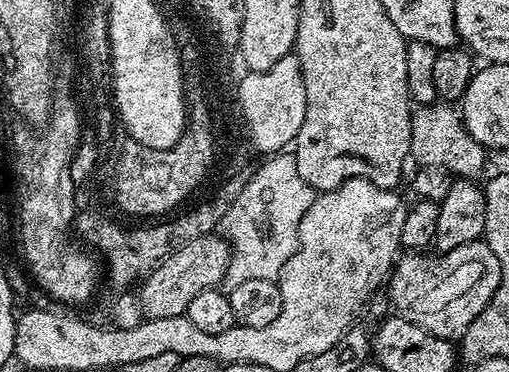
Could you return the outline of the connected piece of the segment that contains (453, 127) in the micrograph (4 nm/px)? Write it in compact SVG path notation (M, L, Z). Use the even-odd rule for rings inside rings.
M443 101L430 105L419 105L411 112L410 158L419 162L423 169L439 168L448 176L460 179L478 180L487 163L489 151L479 144L467 131L462 114L454 106Z

